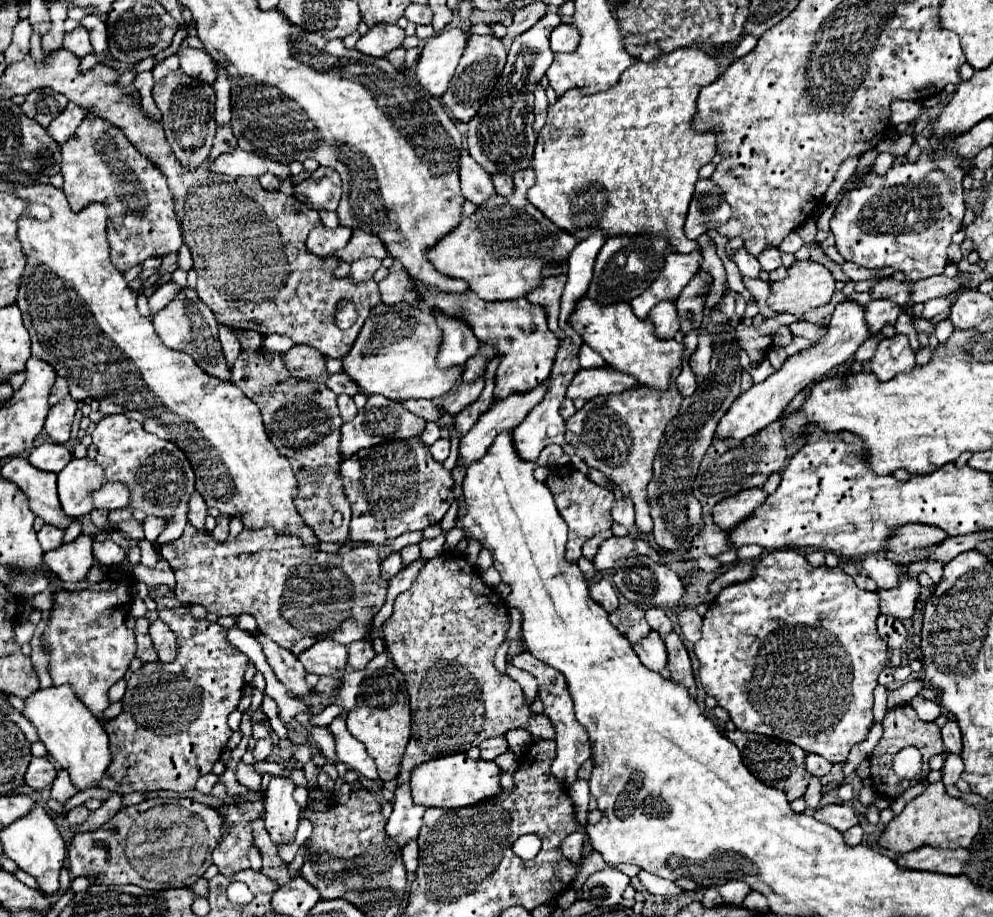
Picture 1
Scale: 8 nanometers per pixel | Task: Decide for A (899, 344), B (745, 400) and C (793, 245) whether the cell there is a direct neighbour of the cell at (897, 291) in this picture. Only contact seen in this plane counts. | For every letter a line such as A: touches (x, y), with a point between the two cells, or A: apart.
A: apart
B: touches (856, 302)
C: apart

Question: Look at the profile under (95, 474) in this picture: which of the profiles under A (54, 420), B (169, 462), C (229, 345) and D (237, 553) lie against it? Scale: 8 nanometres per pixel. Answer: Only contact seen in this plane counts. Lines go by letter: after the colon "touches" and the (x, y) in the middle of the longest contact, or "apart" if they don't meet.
A: apart
B: touches (102, 469)
C: apart
D: apart

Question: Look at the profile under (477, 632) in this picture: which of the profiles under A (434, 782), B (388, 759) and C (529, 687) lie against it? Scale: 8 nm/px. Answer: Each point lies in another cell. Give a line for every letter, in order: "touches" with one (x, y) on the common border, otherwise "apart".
A: touches (434, 758)
B: touches (411, 716)
C: touches (521, 688)

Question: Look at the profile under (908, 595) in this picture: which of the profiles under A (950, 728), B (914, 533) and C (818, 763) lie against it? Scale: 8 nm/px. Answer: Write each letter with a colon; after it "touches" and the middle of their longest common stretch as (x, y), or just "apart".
A: apart
B: apart
C: apart

